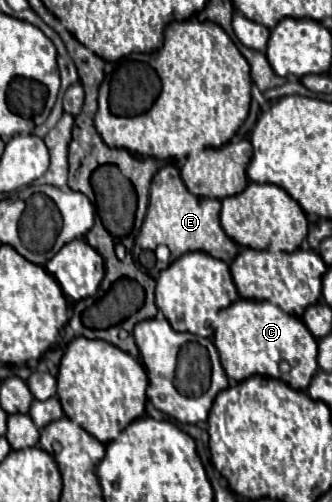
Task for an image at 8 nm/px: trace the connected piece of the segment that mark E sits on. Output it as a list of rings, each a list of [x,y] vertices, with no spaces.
[[[165,165],[153,177],[149,209],[147,209],[145,221],[141,225],[137,245],[141,249],[155,249],[159,243],[165,243],[171,251],[171,259],[177,259],[191,251],[203,251],[203,253],[231,265],[231,261],[237,257],[239,249],[237,249],[237,243],[231,241],[225,235],[225,231],[221,229],[219,211],[221,211],[219,199],[205,199],[205,197],[191,195],[187,191],[187,187],[183,185],[179,169],[173,165]]]

